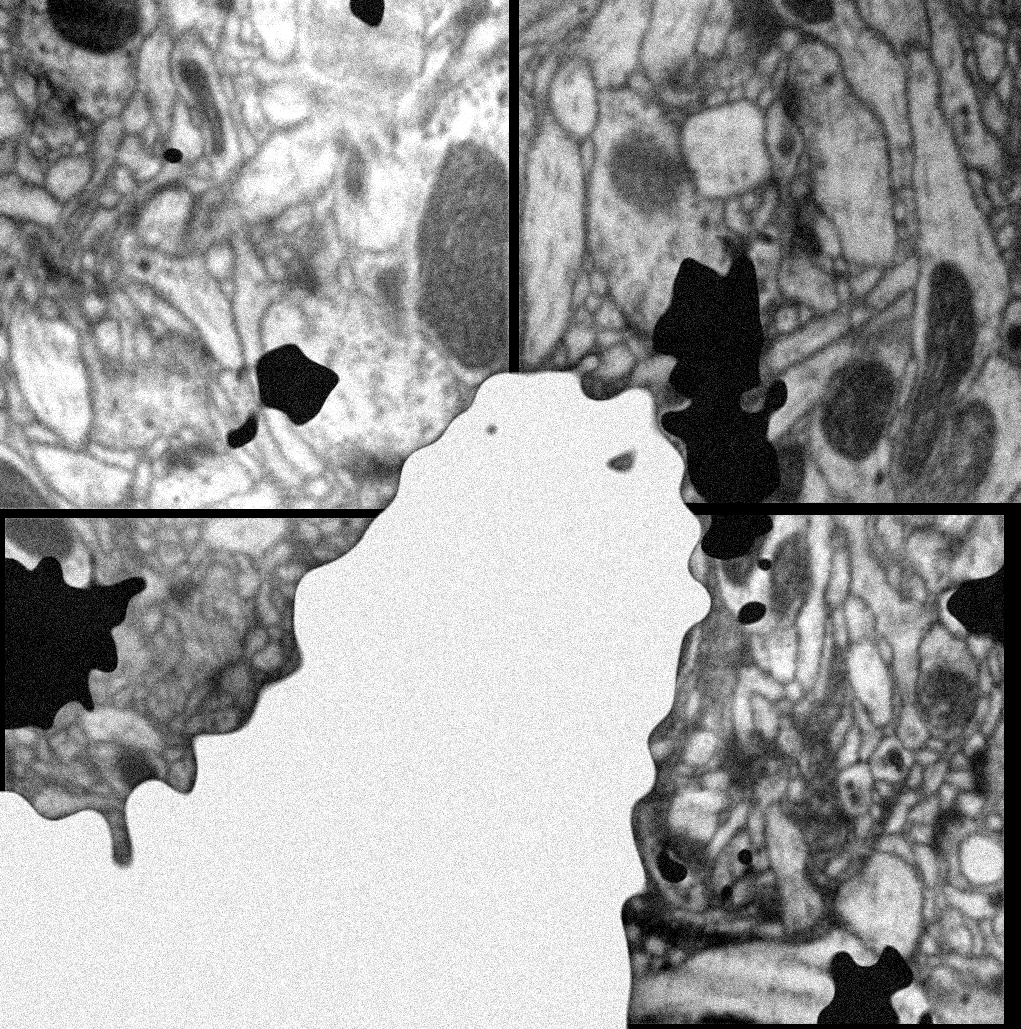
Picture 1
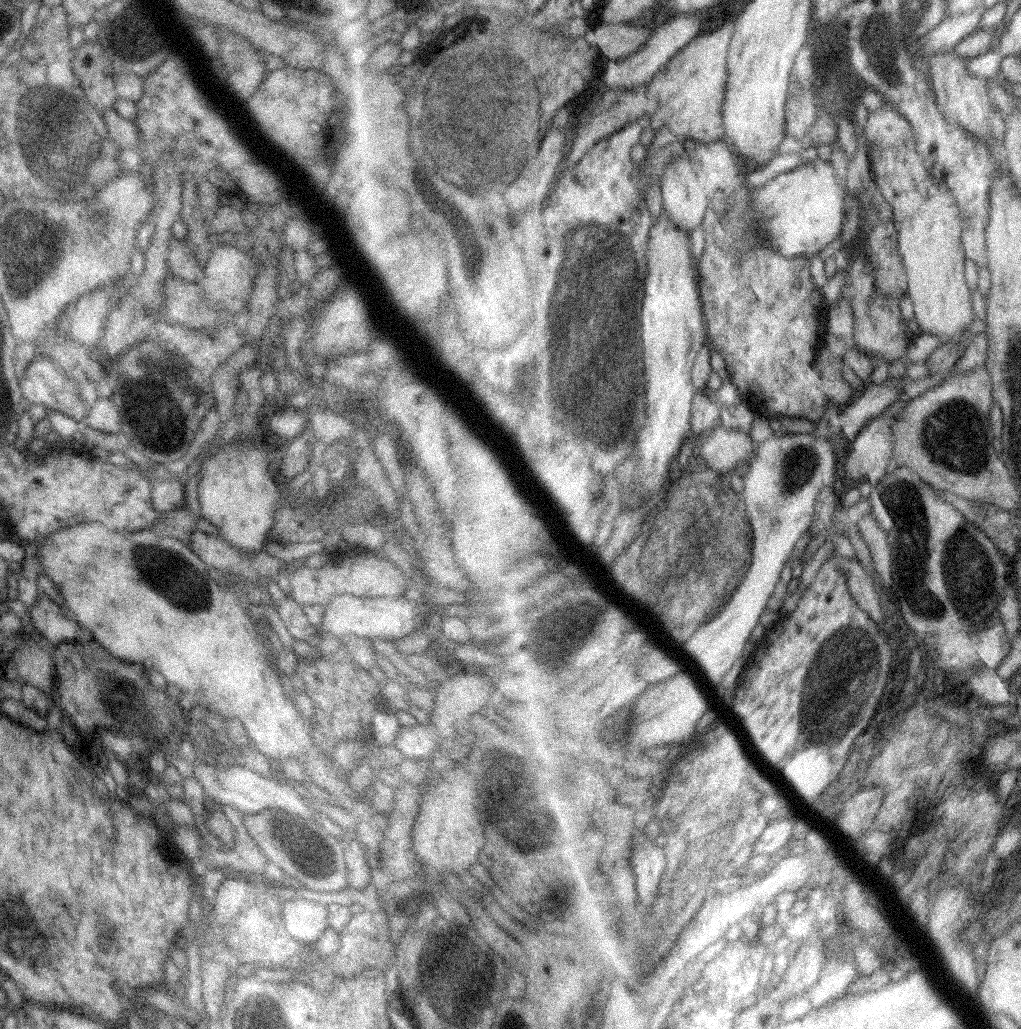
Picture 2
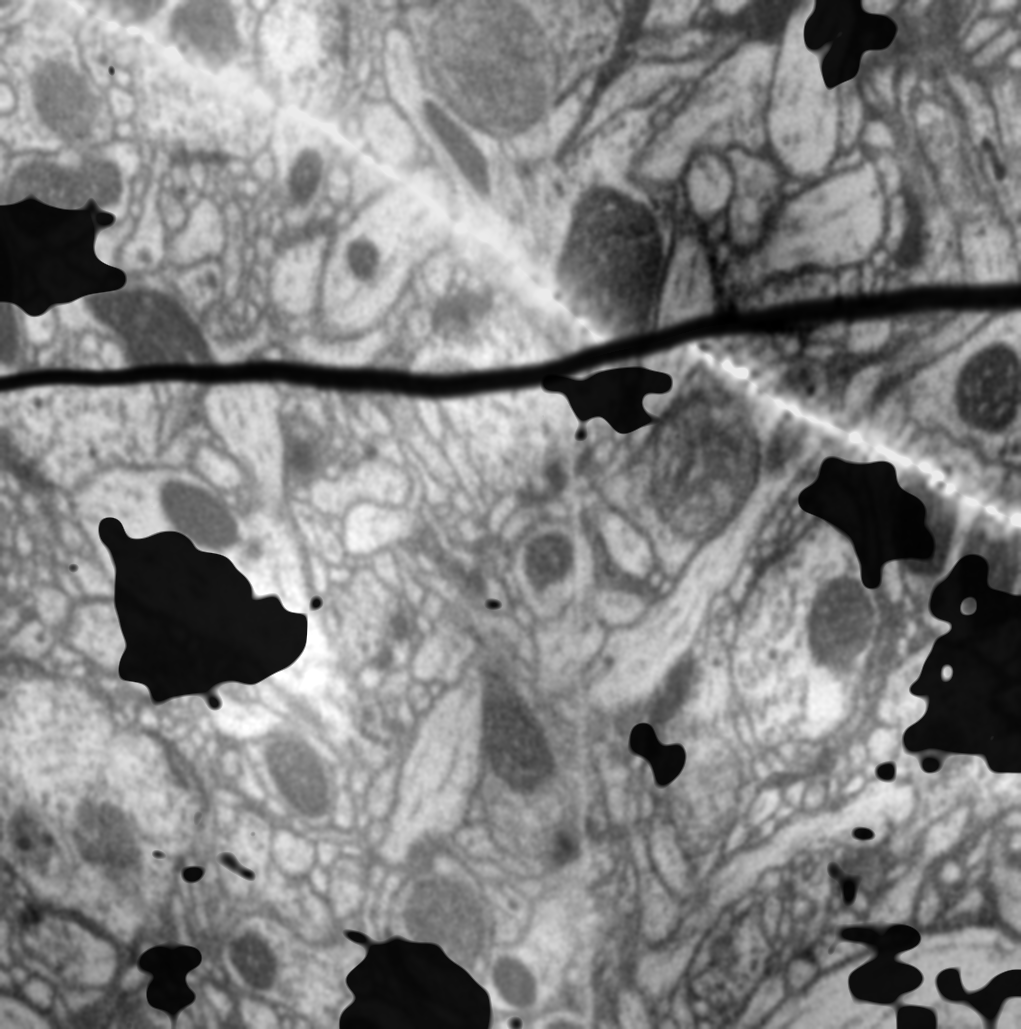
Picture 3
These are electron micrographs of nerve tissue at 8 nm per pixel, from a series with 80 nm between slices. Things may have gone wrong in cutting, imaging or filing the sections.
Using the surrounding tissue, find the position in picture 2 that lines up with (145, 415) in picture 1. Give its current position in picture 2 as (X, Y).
(322, 521)

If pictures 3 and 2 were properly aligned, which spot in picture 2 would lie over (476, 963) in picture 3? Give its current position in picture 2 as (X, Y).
(482, 1014)

